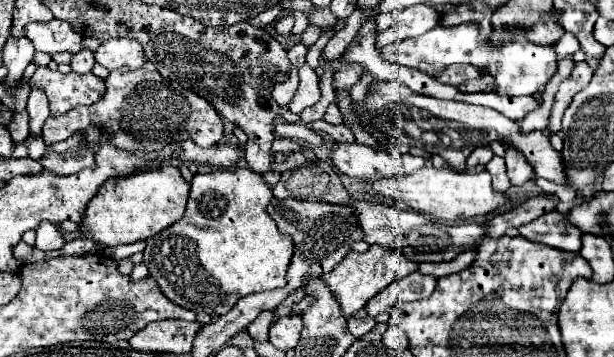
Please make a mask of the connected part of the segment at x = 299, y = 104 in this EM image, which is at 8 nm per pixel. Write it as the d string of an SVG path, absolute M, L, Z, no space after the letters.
M307 63L299 67L299 89L295 91L293 101L289 103L289 111L301 113L305 107L315 105L321 99L319 91L319 77L315 69L311 69Z

